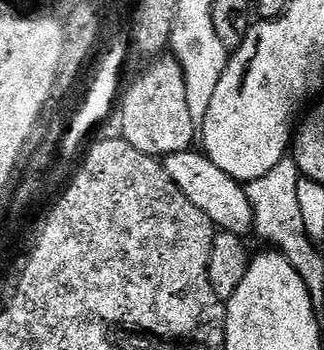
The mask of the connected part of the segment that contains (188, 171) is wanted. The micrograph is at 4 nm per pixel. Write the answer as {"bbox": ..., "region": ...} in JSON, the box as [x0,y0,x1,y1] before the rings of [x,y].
{"bbox":[164,149,253,238],"region":[[[185,149],[168,155],[164,164],[172,183],[176,183],[176,187],[180,187],[180,191],[184,191],[184,195],[188,195],[188,199],[192,199],[192,203],[196,203],[196,207],[200,207],[200,211],[204,211],[204,215],[208,215],[210,222],[219,230],[234,233],[240,238],[245,238],[246,232],[249,234],[253,230],[253,207],[243,182],[220,171],[220,167],[216,167],[216,163],[212,163],[212,159],[208,159],[205,153]]]}

